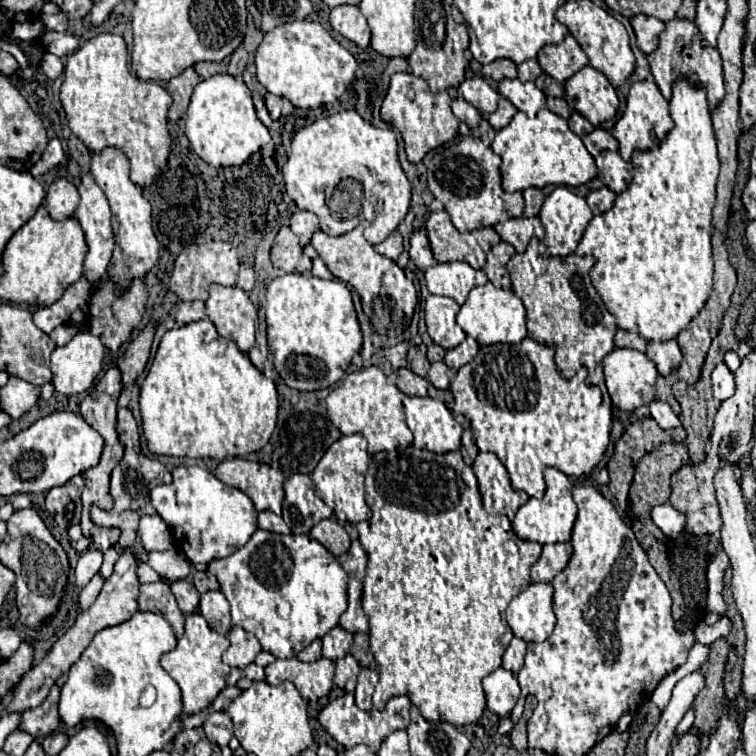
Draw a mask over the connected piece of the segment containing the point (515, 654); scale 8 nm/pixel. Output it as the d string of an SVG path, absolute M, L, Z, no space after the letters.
M513 639L511 641L511 645L507 647L507 651L505 651L505 655L503 655L503 669L507 669L507 671L511 671L513 675L517 675L519 673L519 669L521 669L521 665L523 665L523 657L525 657L525 649L527 649L527 643L523 641L523 639Z

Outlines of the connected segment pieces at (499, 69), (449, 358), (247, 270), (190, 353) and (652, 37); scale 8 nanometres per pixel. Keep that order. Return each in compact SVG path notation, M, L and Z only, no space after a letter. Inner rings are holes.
M497 59L489 65L483 65L481 75L491 77L493 81L503 81L503 79L515 79L517 77L517 65L509 59Z
M467 336L461 345L457 345L455 349L449 349L445 355L445 365L451 369L459 369L463 365L467 365L469 361L473 361L473 357L479 351L479 344L475 339Z
M241 263L237 287L249 293L249 291L253 289L253 283L255 283L255 271L253 271L253 267L251 267L251 265L247 265L247 263Z
M201 319L163 335L151 369L141 385L141 417L143 437L153 455L167 457L201 457L201 459L229 459L245 457L259 451L271 437L277 423L277 389L271 379L253 367L249 357L237 345L221 337L209 319ZM257 433L259 439L251 441L249 435Z
M635 15L631 19L631 27L637 35L637 45L639 49L649 55L651 51L657 49L659 45L659 35L665 29L665 23L657 17L649 17L649 15Z

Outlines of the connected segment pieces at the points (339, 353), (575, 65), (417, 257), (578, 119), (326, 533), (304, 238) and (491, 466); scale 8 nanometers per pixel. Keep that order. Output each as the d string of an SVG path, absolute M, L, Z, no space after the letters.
M289 273L277 277L267 287L267 339L269 351L275 357L275 369L287 387L297 391L319 391L333 387L351 365L355 353L359 353L363 345L357 313L351 301L349 287L339 279L319 279L313 275Z
M567 35L559 45L545 45L539 51L537 59L541 69L561 83L589 63L587 55L583 53L573 35Z
M419 229L413 233L409 255L411 255L411 261L417 265L417 269L421 269L421 271L425 271L437 263L429 249L429 239L427 239L425 229Z
M573 113L571 117L569 117L569 127L571 127L571 131L573 133L577 133L579 137L583 137L585 133L591 133L595 127L585 119L585 117L581 117L579 113Z
M337 519L319 521L311 529L311 537L315 537L321 545L325 545L335 557L339 557L341 553L347 553L349 545L351 545L351 539L349 539L347 531L343 529L343 525Z
M297 211L289 219L289 227L299 237L301 247L305 247L305 245L309 245L313 233L319 231L319 219L317 219L317 215L313 215L309 211Z
M479 453L473 463L473 471L479 481L485 511L505 515L512 521L519 507L529 500L527 493L511 487L507 469L495 453Z

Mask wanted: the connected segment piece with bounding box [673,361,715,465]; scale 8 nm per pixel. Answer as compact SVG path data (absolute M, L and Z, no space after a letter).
M715 363L703 367L703 375L695 385L677 381L673 385L675 397L681 405L681 425L687 431L685 445L693 465L699 465L705 459L705 445L711 435L711 419L707 419L707 397L711 397L711 373Z

